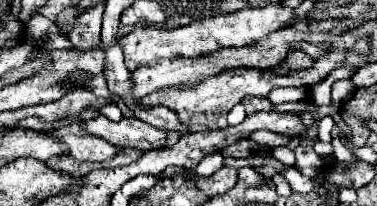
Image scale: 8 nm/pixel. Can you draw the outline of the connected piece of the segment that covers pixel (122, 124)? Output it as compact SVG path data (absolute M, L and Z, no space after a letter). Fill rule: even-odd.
M96 115L94 119L82 119L78 121L78 125L82 125L86 131L90 131L90 135L102 137L108 143L114 143L116 147L136 147L142 151L150 151L150 149L160 149L164 147L164 133L144 121L140 121L138 117L124 117L118 123L108 121L104 115Z

